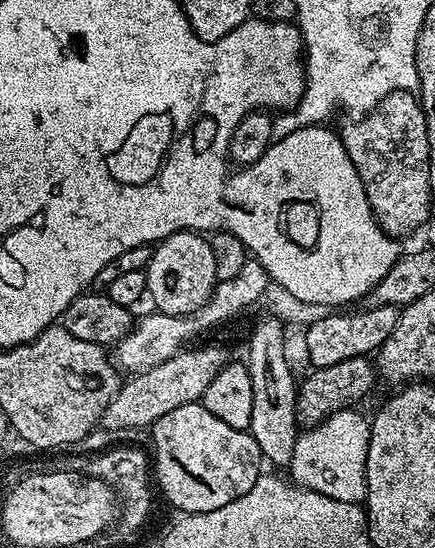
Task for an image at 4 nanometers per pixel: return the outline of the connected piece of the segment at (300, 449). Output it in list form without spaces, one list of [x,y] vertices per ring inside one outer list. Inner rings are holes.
[[[355,411],[335,412],[328,420],[298,433],[289,467],[290,479],[298,487],[325,494],[325,498],[337,498],[337,502],[358,504],[366,497],[365,466],[371,425],[366,415]]]

